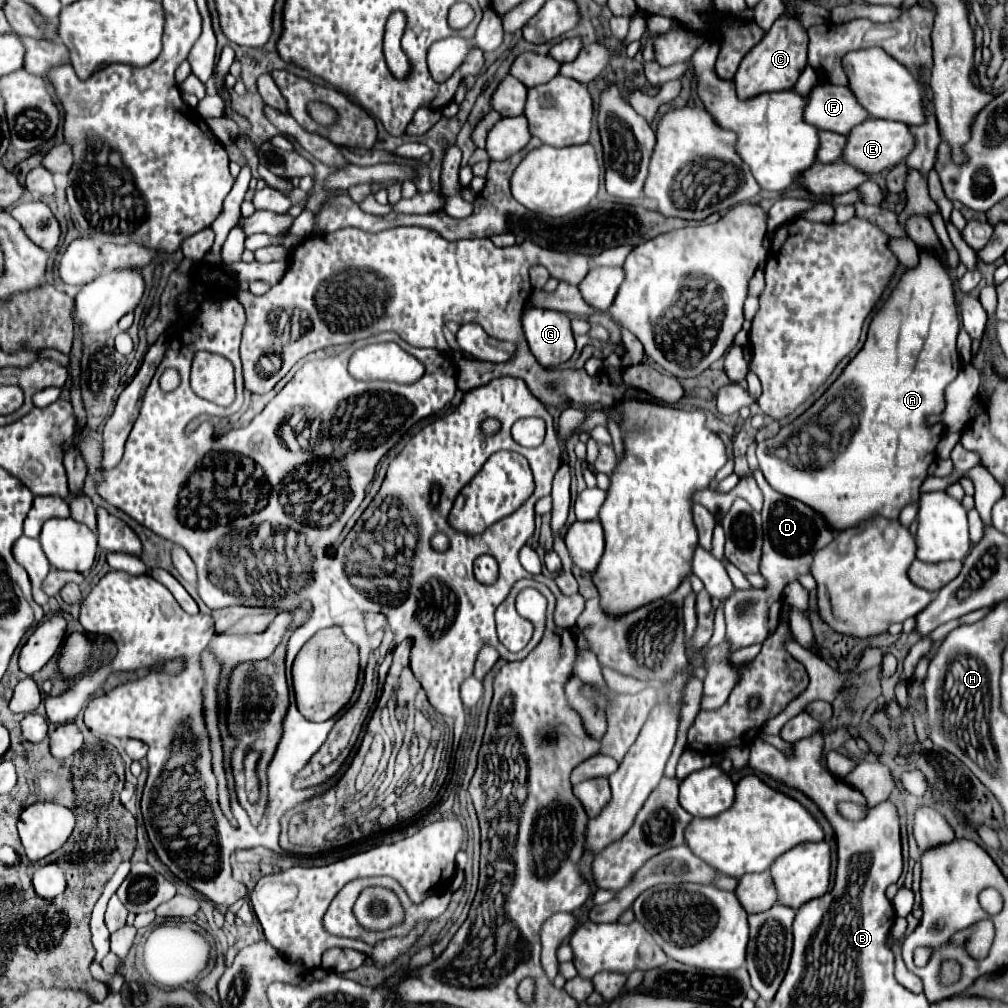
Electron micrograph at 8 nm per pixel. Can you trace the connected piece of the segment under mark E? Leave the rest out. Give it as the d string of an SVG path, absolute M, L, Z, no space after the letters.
M869 117L865 119L865 123L859 123L857 127L853 127L853 131L849 131L841 159L851 167L859 167L859 171L871 175L903 163L903 159L909 155L911 149L913 149L913 135L905 123Z

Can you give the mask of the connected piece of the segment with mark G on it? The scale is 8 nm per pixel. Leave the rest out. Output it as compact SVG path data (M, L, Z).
M529 307L523 313L523 331L535 359L543 367L557 367L575 351L569 317L559 311Z

